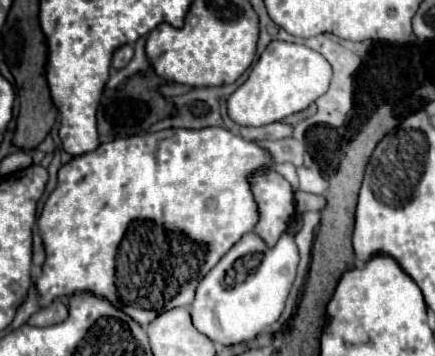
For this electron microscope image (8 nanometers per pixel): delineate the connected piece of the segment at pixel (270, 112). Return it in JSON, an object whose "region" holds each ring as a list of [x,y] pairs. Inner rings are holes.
{"region":[[[272,41],[252,67],[244,85],[228,97],[228,115],[238,125],[260,127],[280,121],[296,111],[306,109],[328,91],[332,79],[332,65],[318,51],[286,41]]]}

